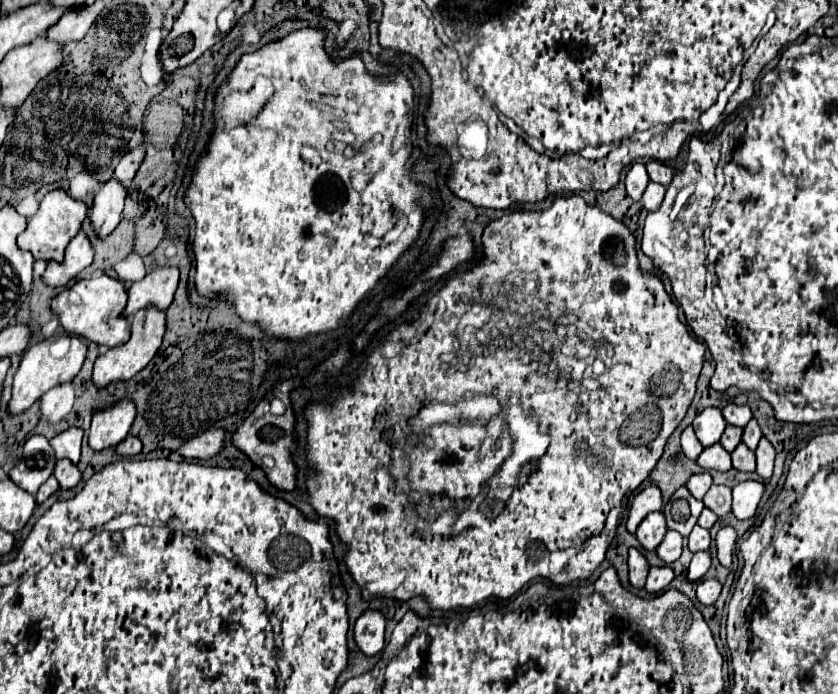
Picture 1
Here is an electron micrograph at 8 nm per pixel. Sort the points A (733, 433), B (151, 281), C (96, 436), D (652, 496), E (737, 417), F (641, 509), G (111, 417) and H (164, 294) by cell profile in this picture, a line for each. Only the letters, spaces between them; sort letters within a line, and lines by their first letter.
A
B H
C G
D F
E

